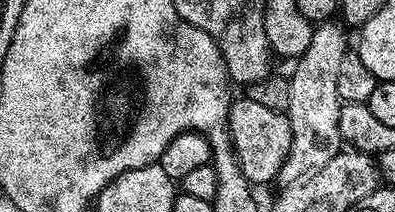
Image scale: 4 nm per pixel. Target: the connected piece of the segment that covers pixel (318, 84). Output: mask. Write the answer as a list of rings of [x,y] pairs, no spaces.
[[[322,23],[315,28],[308,51],[304,51],[293,62],[294,70],[289,70],[288,73],[290,86],[285,114],[292,127],[292,147],[276,178],[277,184],[280,183],[279,186],[282,187],[320,171],[320,167],[324,167],[324,163],[337,155],[344,145],[338,127],[338,116],[344,102],[336,91],[336,79],[348,45],[345,35],[342,34],[343,26],[334,24]]]

